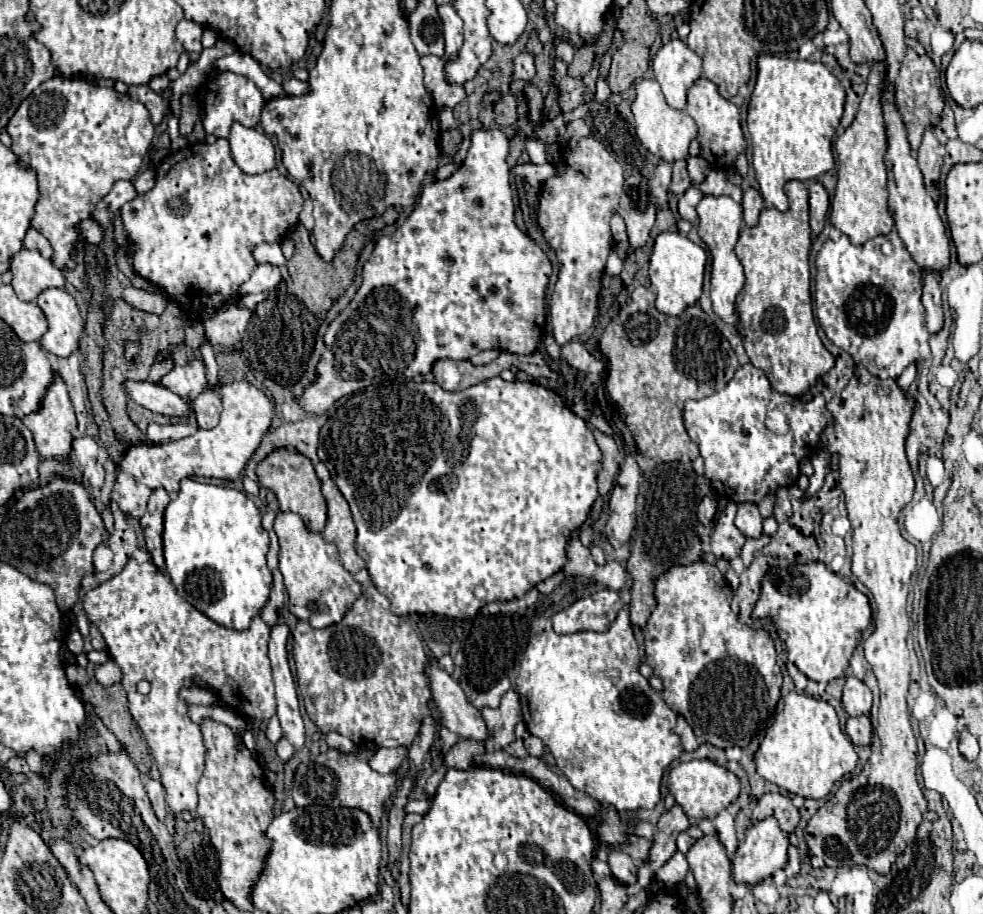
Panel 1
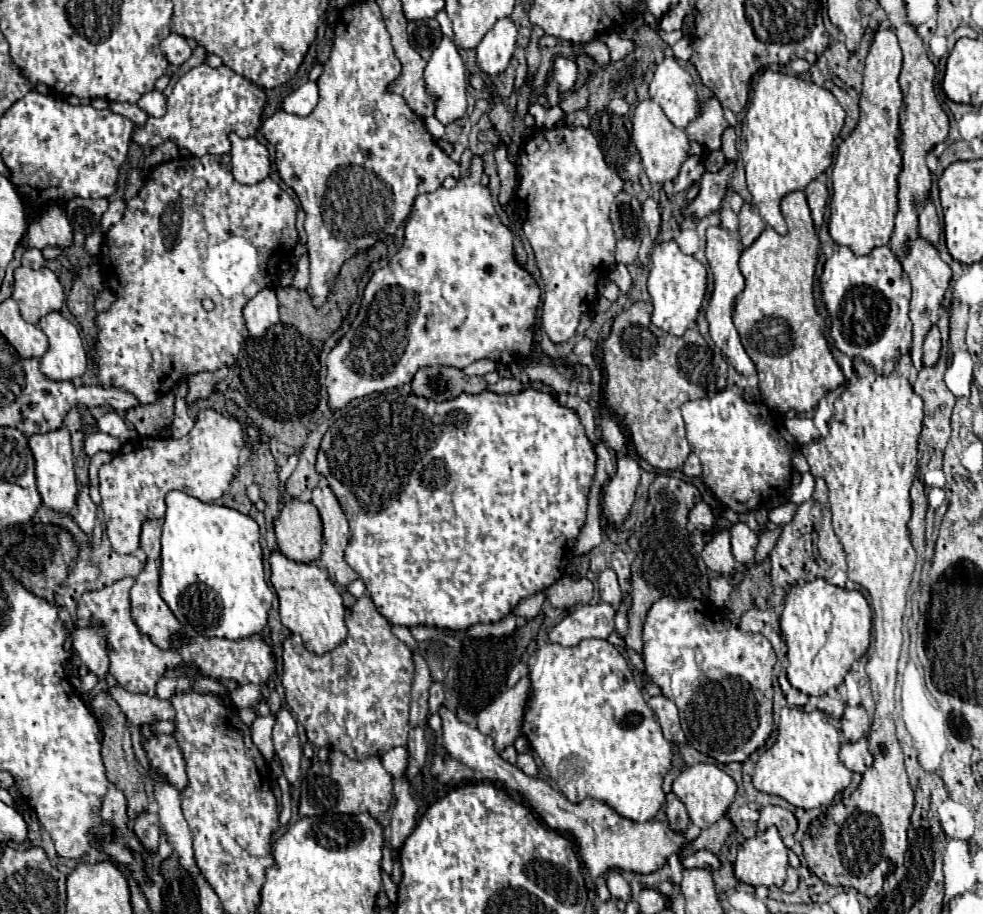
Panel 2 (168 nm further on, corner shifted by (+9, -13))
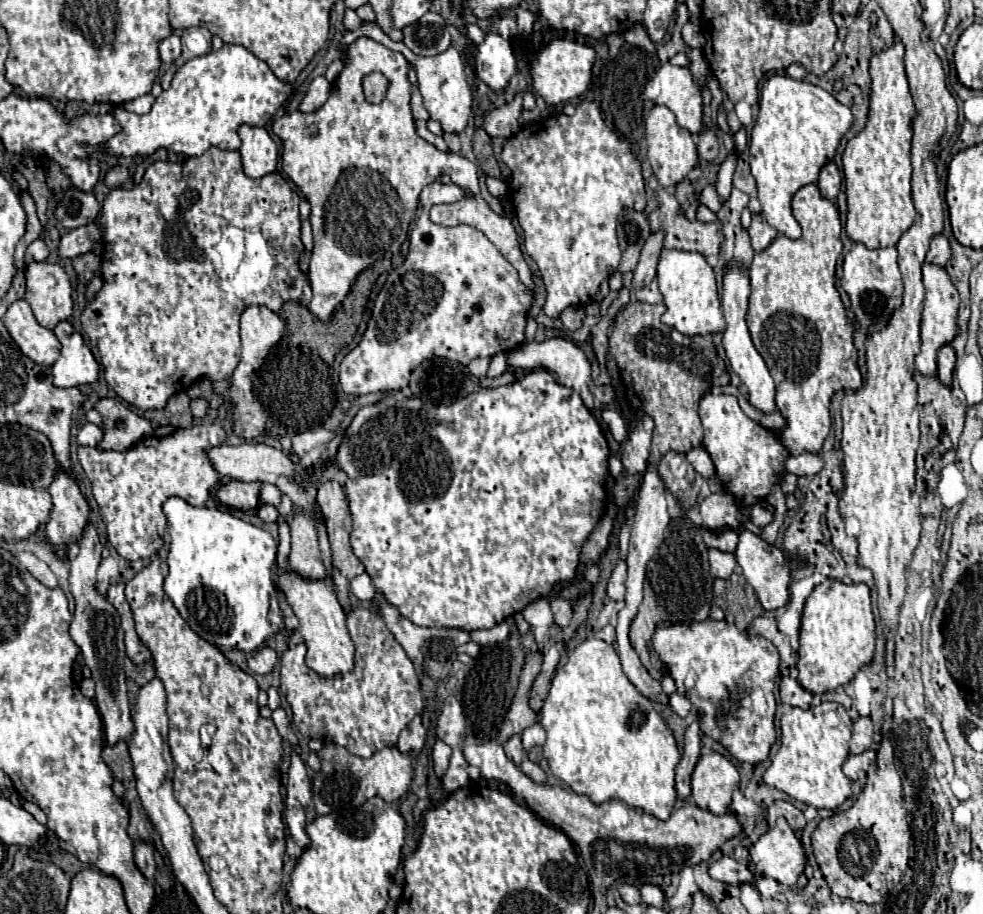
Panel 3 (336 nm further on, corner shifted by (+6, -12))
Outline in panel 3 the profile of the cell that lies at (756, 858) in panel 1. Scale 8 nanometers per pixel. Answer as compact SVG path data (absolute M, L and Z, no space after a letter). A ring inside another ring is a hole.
M784 817L750 847L750 863L766 877L794 887L806 867L806 851Z

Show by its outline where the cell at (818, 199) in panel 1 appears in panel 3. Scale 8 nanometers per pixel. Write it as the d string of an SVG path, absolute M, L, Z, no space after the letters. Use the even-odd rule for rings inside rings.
M830 161L828 165L822 167L820 171L820 179L818 179L818 187L820 187L820 193L828 199L836 199L836 195L840 193L840 185L842 185L842 177L840 177L840 171L836 167L834 161Z

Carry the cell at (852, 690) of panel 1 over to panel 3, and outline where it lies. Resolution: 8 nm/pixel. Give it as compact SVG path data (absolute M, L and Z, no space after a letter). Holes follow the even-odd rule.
M860 717L858 721L854 721L854 731L852 731L852 739L850 739L850 753L858 755L864 753L868 749L872 749L874 745L874 725L868 717Z

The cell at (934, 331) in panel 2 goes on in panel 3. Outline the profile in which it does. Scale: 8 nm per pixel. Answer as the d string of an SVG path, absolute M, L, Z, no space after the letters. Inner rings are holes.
M944 345L938 353L938 379L942 381L942 385L952 387L952 371L954 371L954 363L956 363L956 353L950 345Z

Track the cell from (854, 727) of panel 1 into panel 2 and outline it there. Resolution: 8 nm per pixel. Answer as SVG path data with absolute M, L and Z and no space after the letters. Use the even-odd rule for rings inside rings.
M861 738L857 742L843 742L839 758L851 772L863 774L863 770L867 770L873 762L873 756L867 748L867 738Z

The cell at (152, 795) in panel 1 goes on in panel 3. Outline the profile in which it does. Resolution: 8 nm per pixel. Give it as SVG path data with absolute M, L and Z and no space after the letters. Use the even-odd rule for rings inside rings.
M136 843L134 845L134 863L140 869L140 873L152 883L154 873L156 873L156 865L154 865L154 849L152 845L146 843Z

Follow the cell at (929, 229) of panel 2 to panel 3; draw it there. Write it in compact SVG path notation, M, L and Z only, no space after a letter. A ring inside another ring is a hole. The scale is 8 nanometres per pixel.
M944 235L942 237L934 237L934 241L930 243L930 249L928 249L928 255L926 255L926 263L944 267L948 261L950 261L948 239Z

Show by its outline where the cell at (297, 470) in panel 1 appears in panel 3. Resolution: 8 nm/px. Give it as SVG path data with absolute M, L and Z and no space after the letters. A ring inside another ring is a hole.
M296 513L290 523L290 533L292 533L292 553L288 557L290 569L304 579L312 581L326 579L314 519L306 517L304 513Z

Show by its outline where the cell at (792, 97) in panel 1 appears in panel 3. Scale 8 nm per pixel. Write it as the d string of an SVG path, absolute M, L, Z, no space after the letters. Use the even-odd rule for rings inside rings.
M774 75L762 85L760 113L750 139L750 167L758 185L762 217L778 233L790 239L802 235L800 223L792 215L792 197L800 187L818 181L820 169L834 159L852 119L852 111L846 105L808 81Z

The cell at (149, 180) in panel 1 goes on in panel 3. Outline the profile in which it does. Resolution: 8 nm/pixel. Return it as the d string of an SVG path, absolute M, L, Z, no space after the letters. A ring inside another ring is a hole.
M96 223L72 229L66 235L62 235L60 245L58 245L58 255L62 259L66 259L66 257L78 257L82 253L92 251L94 243L100 241L100 239L102 239L102 231L100 231L100 227Z

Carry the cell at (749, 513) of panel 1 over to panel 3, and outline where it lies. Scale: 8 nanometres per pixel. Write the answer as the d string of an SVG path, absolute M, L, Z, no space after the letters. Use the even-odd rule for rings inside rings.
M742 531L740 533L740 543L738 543L738 549L736 549L734 555L736 555L738 565L744 571L746 581L754 587L754 591L756 591L756 595L758 595L758 599L760 599L760 603L766 611L780 609L790 601L788 585L790 585L792 569L790 569L788 557L784 557L782 549L778 549L776 545L766 543L764 539L760 539L758 535L754 535L750 531Z

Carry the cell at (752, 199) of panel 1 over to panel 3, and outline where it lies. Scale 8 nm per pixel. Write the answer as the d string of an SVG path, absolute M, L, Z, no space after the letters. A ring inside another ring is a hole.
M752 215L752 225L750 225L748 233L750 233L752 247L756 253L764 251L778 237L778 231L774 227L770 227L762 215Z

